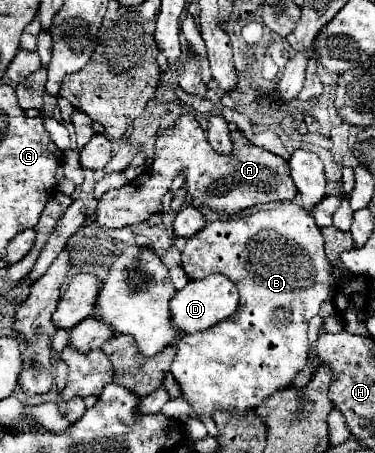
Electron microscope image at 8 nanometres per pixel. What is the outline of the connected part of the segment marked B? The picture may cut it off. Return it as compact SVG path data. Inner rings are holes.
M284 202L280 208L256 212L240 220L214 220L188 238L182 252L182 268L190 280L200 280L208 274L228 276L240 290L240 304L232 318L212 326L212 330L186 334L176 340L178 352L170 372L180 384L184 398L190 402L192 416L200 416L202 412L212 414L214 410L246 414L270 394L288 388L308 362L308 320L320 312L324 300L334 296L336 284L314 218L300 206Z

